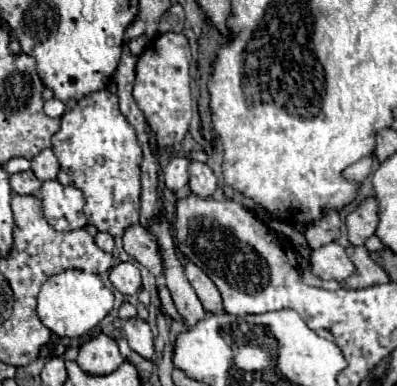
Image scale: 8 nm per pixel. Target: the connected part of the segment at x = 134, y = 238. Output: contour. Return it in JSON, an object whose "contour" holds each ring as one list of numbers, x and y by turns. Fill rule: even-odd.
{"contour":[[142,225,128,227,122,237,122,243,124,243,124,251,128,255,132,255,138,263,142,263,156,277,162,277,158,245,146,227,142,227]]}

